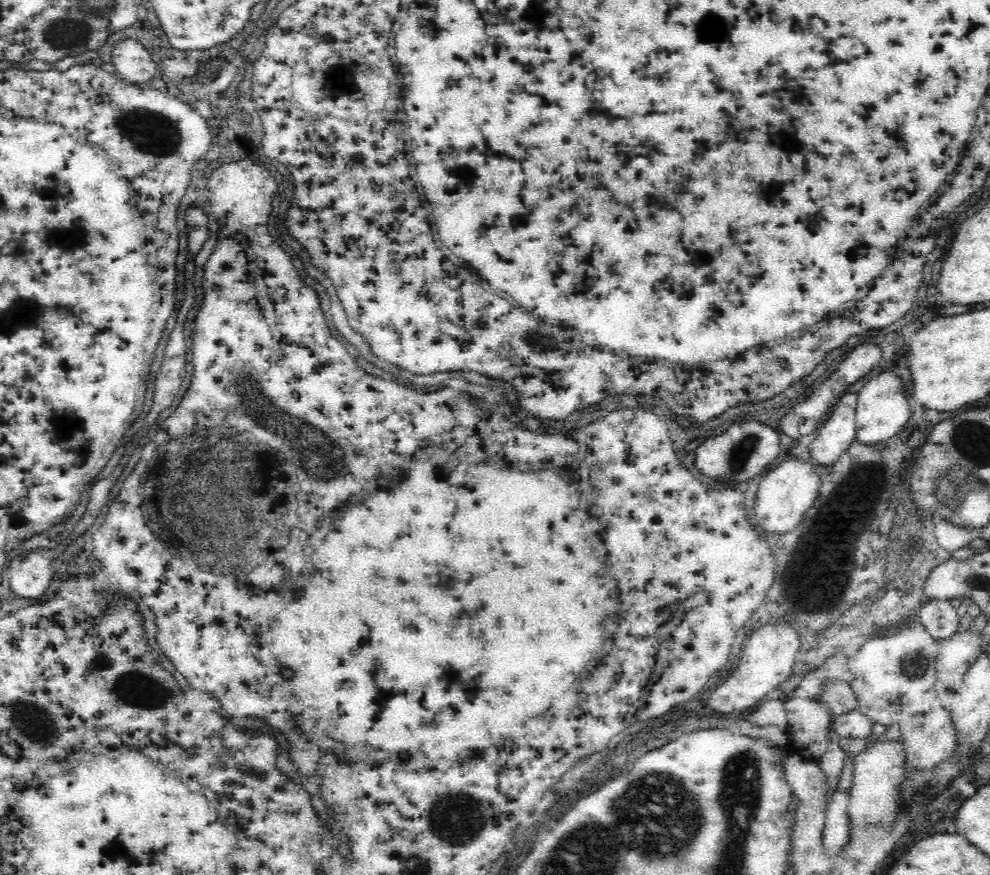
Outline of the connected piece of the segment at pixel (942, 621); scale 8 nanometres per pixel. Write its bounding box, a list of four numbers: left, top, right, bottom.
[917,600,961,641]

